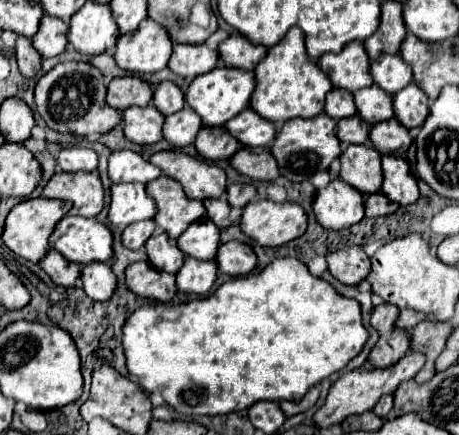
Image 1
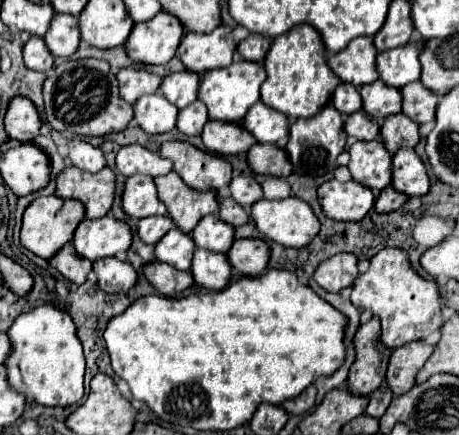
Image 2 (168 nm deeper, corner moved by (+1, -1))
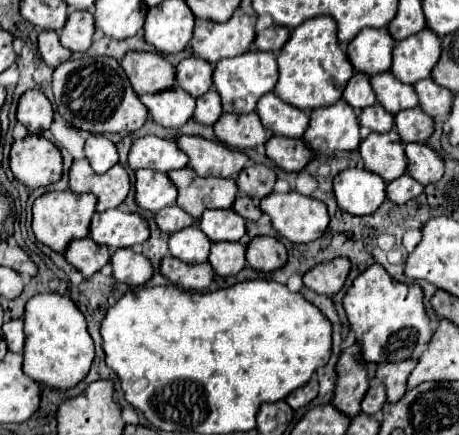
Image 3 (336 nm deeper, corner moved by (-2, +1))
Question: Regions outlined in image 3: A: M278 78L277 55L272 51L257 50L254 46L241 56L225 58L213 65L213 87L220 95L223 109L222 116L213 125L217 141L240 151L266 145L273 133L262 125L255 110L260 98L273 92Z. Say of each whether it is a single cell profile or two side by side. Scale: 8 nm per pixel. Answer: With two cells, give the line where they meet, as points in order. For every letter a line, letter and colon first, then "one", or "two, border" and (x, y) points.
A: two, border (254, 111), (241, 114), (223, 113)

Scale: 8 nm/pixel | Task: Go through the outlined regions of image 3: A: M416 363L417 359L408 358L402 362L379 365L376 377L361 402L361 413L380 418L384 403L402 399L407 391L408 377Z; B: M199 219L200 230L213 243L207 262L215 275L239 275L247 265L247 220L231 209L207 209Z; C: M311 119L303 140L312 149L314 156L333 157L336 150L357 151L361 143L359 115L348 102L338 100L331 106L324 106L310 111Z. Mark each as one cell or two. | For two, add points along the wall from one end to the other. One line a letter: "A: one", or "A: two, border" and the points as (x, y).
A: two, border (374, 380), (378, 380), (384, 387), (387, 402)
B: two, border (245, 240), (223, 240), (213, 243)
C: one

